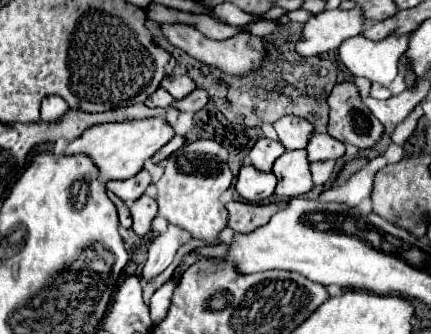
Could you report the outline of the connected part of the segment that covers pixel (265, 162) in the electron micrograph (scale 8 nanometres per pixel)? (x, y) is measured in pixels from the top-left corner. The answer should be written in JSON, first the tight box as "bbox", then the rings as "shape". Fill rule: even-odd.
{"bbox":[248,138,286,172],"shape":[[[260,138],[256,140],[256,144],[252,146],[252,150],[248,152],[248,160],[250,164],[260,170],[260,172],[270,172],[274,160],[284,152],[286,148],[276,142],[276,140],[268,140],[268,138]]]}

